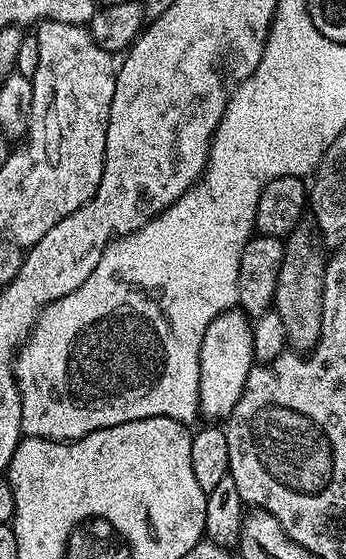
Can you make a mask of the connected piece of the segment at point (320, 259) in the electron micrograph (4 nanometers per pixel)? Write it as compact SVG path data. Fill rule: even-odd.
M309 222L298 224L294 232L284 237L283 243L283 266L277 272L277 286L273 289L271 300L279 318L283 318L283 330L287 330L288 347L294 353L308 354L317 347L321 337L327 256L326 253L321 253L321 233Z

